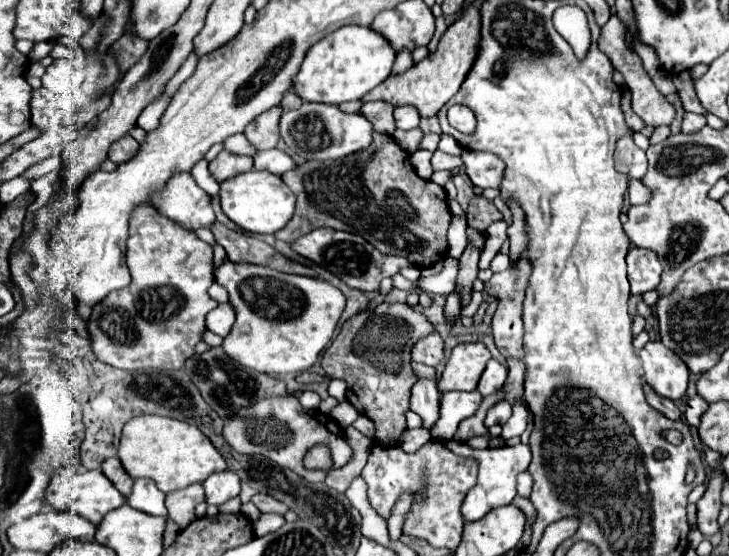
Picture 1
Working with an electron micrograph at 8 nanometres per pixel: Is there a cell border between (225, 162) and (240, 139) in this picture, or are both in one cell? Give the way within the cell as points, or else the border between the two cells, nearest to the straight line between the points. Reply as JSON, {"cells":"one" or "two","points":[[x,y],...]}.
{"cells":"two","points":[[225,150],[231,151],[232,153],[238,155],[249,155],[250,157],[253,157]]}

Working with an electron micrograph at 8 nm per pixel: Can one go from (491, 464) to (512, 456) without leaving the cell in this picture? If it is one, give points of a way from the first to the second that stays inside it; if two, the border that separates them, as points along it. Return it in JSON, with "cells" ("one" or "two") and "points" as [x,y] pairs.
{"cells":"one","points":[[503,464]]}

